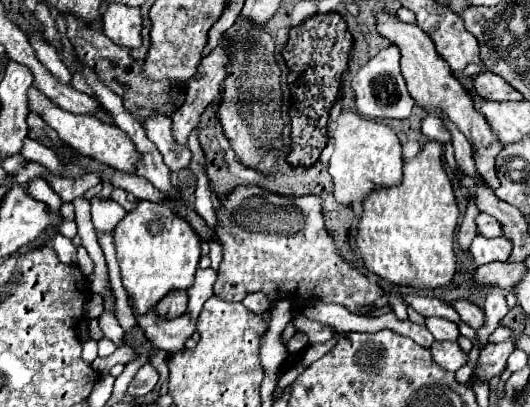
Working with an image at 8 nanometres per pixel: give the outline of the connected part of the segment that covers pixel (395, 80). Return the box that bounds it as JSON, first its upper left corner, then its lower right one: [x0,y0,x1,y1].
[351,46,415,118]

